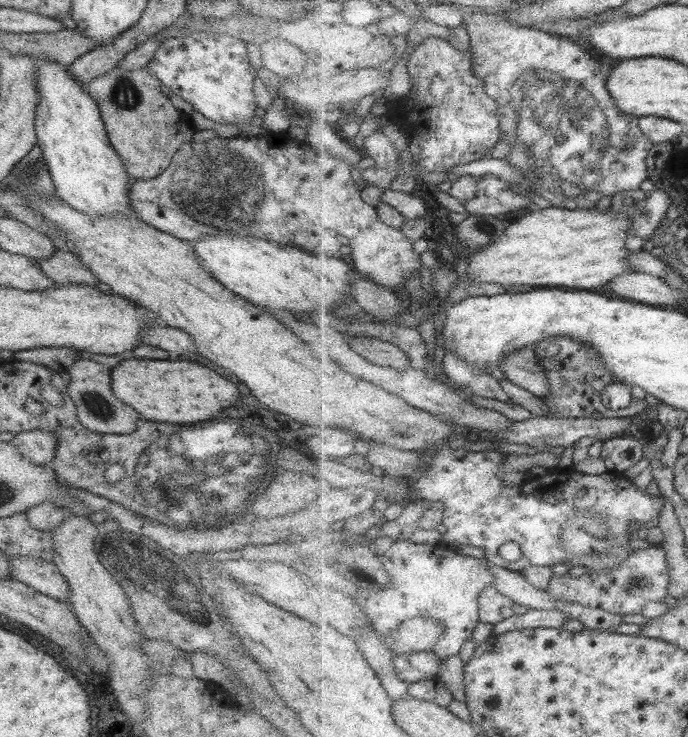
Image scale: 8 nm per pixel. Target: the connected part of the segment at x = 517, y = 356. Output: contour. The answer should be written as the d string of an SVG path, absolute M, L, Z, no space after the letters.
M529 346L518 352L510 352L500 368L511 382L539 398L546 398L551 395L550 382L546 378L545 369L540 366L541 358L536 349L535 346Z

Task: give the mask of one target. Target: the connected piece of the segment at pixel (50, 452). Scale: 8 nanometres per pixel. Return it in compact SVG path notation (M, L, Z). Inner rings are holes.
M46 429L16 433L11 442L22 456L37 465L50 464L59 445L55 432Z

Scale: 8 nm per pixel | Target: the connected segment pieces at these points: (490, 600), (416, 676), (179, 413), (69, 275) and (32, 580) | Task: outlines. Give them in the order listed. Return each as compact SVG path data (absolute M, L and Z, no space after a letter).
M496 585L489 586L483 590L481 600L481 622L489 622L497 625L499 622L516 616L516 601L502 594Z
M434 651L413 652L412 654L400 654L395 657L400 678L410 684L420 682L425 678L436 678L442 672L442 657Z
M124 358L118 367L111 370L112 391L122 401L134 408L141 418L194 424L212 418L220 410L234 406L240 398L240 390L230 380L222 378L214 370L188 362L188 360L136 360Z
M57 250L50 258L36 260L35 265L59 286L97 286L99 282L99 278L70 250Z
M11 556L11 576L50 598L68 602L70 587L66 577L52 562L33 556Z

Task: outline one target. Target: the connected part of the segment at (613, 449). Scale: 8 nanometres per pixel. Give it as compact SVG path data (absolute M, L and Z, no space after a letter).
M627 434L615 436L604 442L602 459L609 472L624 475L628 469L644 460L644 447L642 437Z

